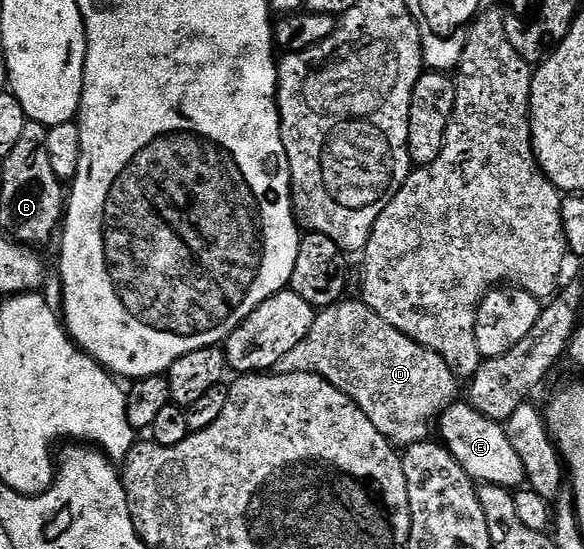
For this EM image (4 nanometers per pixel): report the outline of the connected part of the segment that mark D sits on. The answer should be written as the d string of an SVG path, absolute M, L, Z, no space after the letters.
M362 300L336 302L318 311L313 328L289 356L279 361L278 373L316 374L345 392L373 420L373 428L406 448L432 437L431 425L456 401L460 379L437 352L409 340L393 324L385 324Z

